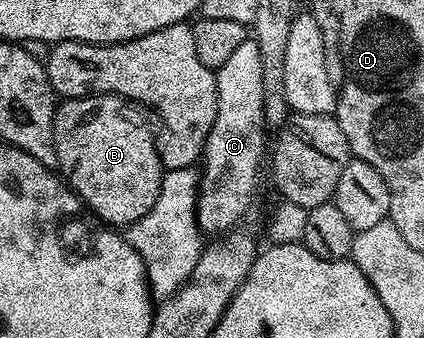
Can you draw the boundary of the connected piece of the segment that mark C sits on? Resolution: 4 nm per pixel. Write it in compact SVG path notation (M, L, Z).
M251 38L243 41L231 58L216 69L215 75L217 113L211 134L207 134L203 163L199 168L197 227L205 234L228 234L248 214L261 184L261 167L267 164L265 87L257 43Z

